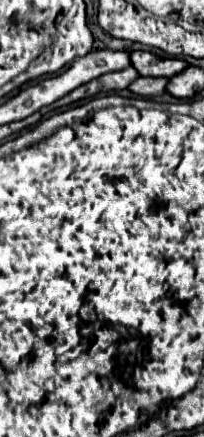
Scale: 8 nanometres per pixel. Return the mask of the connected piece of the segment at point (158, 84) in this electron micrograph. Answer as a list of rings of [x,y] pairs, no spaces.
[[[136,78],[130,84],[130,92],[136,96],[160,96],[164,94],[168,78]]]

